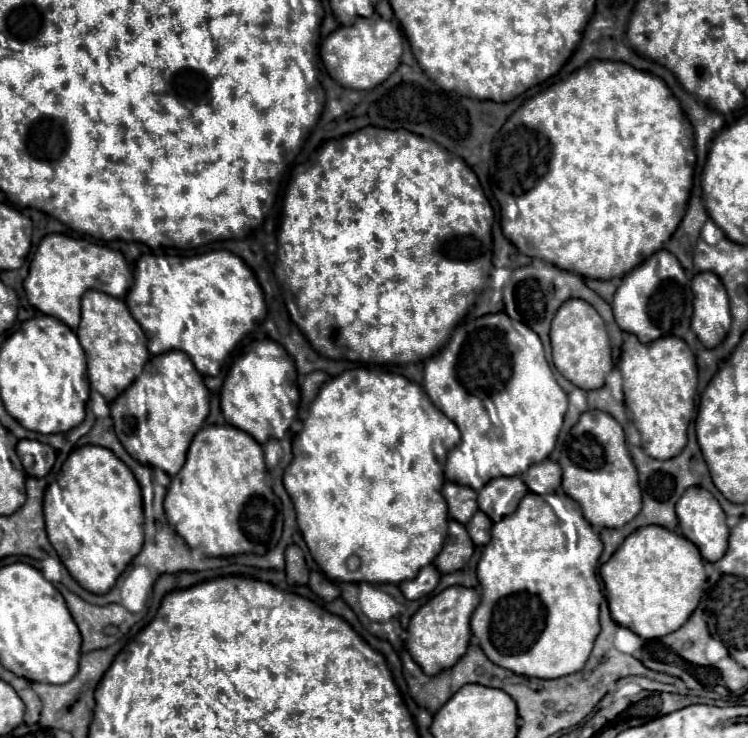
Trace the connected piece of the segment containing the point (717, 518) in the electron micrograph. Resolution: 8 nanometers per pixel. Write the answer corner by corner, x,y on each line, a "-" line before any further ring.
690,487
678,501
676,505
676,515
680,519
680,529
684,533
686,539
690,539
698,549
700,555
714,563
718,561
724,553
726,553
726,545
728,545
728,525
726,525
726,515
720,507
720,503
714,499
714,495
702,487

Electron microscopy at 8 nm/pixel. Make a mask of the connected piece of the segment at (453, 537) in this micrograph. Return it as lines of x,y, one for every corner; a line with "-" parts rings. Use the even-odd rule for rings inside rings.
452,519
448,523
448,539
444,543
442,553
434,559
434,565
438,567
440,573
452,573
462,569
472,557
472,553
474,553
474,543
470,541
466,527

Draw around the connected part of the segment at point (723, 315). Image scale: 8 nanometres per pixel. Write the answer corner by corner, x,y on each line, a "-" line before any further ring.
698,273
692,279
692,291
692,331
706,349
714,349
724,341
732,323
726,289
714,273

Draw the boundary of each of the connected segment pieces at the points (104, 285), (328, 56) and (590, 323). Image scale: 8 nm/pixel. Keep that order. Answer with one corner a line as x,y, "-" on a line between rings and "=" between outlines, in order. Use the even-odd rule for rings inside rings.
60,233
46,235
40,241
30,261
30,273
24,281
24,289
30,305
34,305
46,315
58,317
70,329
78,329
84,291
102,289
112,297
124,297
130,285
132,285
132,275
126,267
122,253
112,251
104,245
90,243
86,239
72,239
=
356,19
350,27
338,27
320,47
320,57
328,75
346,89
372,89
386,81
400,65
402,35
386,19
=
568,299
556,313
550,329
552,339
552,359
556,369
580,389
600,389
604,387
606,375
612,371
612,355
610,355
610,339
606,333
606,325
596,309
584,299

